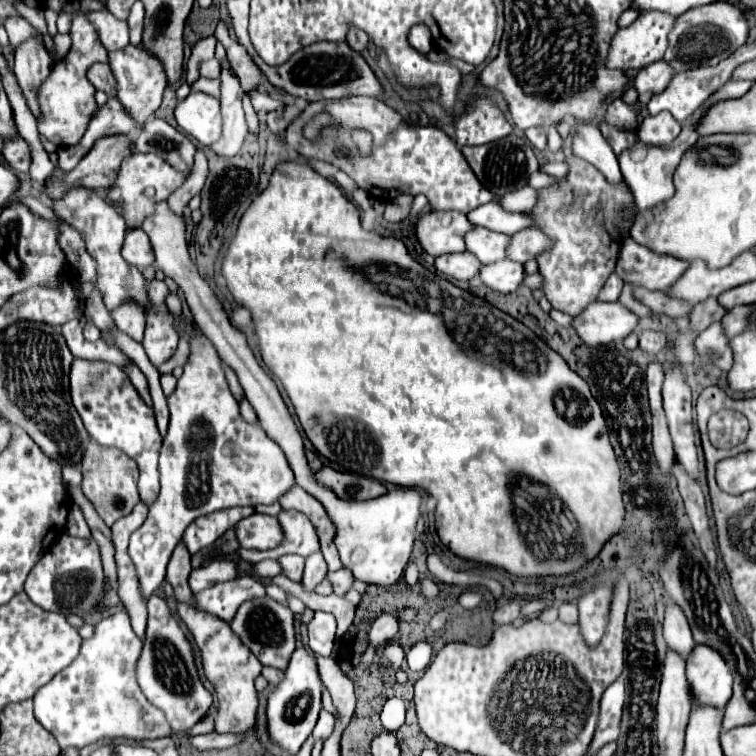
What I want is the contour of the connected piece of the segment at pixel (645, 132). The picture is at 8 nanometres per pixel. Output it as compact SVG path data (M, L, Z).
M662 111L658 115L644 117L636 137L638 141L648 145L668 145L678 137L680 129L680 123L668 111Z

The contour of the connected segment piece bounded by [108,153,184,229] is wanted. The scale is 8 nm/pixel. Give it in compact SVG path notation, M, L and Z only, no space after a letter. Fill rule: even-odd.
M134 153L130 159L126 159L120 167L120 173L118 173L118 179L114 181L114 189L108 193L110 199L114 201L122 201L124 205L124 219L126 219L126 225L128 229L136 229L142 225L142 221L154 211L154 201L162 201L162 199L168 199L170 193L174 193L180 185L184 183L184 175L178 173L174 167L170 167L164 159L160 159L158 155L154 153ZM152 187L156 191L154 199L148 199L144 195L144 191Z

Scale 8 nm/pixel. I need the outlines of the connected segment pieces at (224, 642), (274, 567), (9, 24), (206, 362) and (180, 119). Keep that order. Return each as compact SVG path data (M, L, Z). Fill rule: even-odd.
M176 603L176 615L186 623L192 633L196 647L200 651L200 661L204 667L206 679L212 683L216 699L218 699L218 715L216 715L216 731L218 733L238 733L246 731L256 723L258 711L258 691L254 689L254 681L262 671L260 661L254 653L230 631L230 625L208 611L186 607L186 603Z
M260 561L260 563L254 565L254 571L258 575L264 575L264 577L274 577L274 575L284 573L284 569L282 569L282 565L278 561Z
M8 17L4 21L4 29L10 37L10 47L12 49L18 49L18 45L26 43L26 39L30 39L30 35L38 35L38 39L42 39L42 45L44 45L44 37L38 29L34 29L24 17Z
M210 339L190 343L188 363L176 391L168 397L168 407L170 425L160 451L160 495L144 525L132 533L128 547L144 599L162 585L170 555L196 517L236 505L268 505L294 485L292 469L278 443L258 423L248 425L242 419Z
M192 91L176 105L174 117L178 127L202 145L212 145L220 137L222 117L216 97Z

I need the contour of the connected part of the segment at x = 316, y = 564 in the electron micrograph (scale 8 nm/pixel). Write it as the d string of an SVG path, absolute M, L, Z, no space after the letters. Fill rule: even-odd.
M316 551L314 555L310 555L310 557L306 559L306 569L304 569L302 585L312 591L324 577L326 577L326 561L324 561L322 553Z

